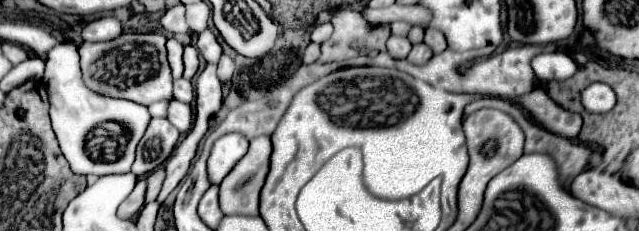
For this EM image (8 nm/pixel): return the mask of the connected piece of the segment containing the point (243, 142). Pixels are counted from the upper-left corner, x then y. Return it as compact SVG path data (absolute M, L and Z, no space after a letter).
M227 133L213 143L211 157L207 161L209 181L221 183L223 177L235 167L235 163L247 153L249 141L241 133Z

